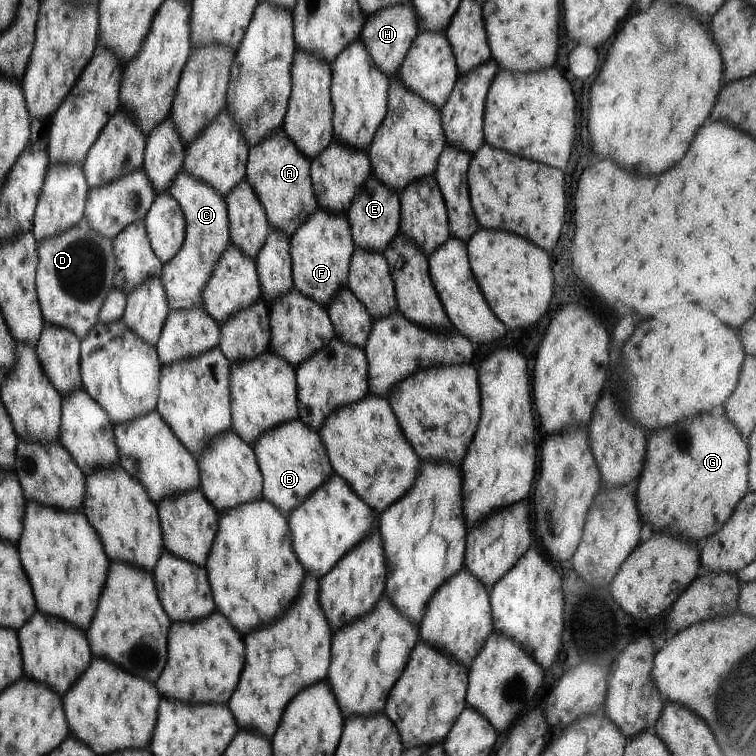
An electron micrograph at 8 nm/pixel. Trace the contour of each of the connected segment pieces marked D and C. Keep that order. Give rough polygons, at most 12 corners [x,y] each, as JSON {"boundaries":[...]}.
{"boundaries":[[[76,226],[39,242],[43,319],[80,340],[114,289],[112,238]],[[184,174],[169,191],[184,212],[180,250],[159,276],[169,312],[203,308],[231,243],[227,204]]]}

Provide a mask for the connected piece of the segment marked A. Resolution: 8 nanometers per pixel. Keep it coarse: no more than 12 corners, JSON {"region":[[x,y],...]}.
{"region":[[280,129],[249,147],[246,180],[292,238],[319,207],[306,158]]}

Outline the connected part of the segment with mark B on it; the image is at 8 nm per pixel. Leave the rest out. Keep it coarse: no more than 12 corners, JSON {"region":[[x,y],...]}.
{"region":[[299,419],[253,449],[263,496],[285,514],[334,472],[320,433]]}

